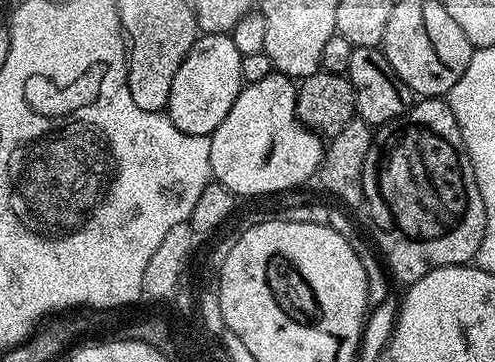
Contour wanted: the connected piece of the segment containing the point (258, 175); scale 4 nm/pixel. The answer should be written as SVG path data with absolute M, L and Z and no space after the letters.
M271 72L260 80L246 82L228 116L209 135L213 181L242 196L274 194L313 179L322 165L324 142L298 121L298 91L290 75Z

